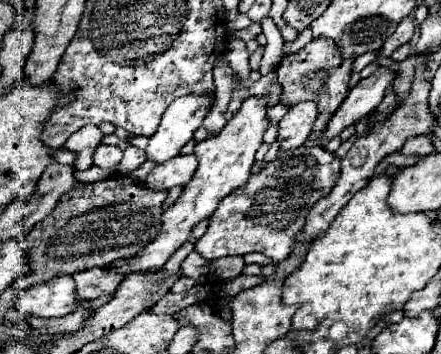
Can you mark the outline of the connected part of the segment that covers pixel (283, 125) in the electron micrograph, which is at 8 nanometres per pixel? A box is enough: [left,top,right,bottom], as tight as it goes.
[279,102,317,150]

